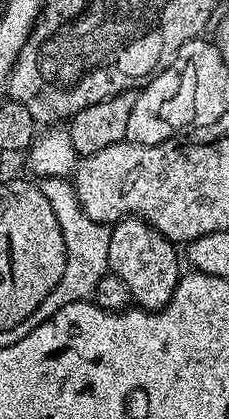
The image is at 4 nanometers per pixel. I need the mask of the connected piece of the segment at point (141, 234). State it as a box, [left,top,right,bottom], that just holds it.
[110,218,182,310]

